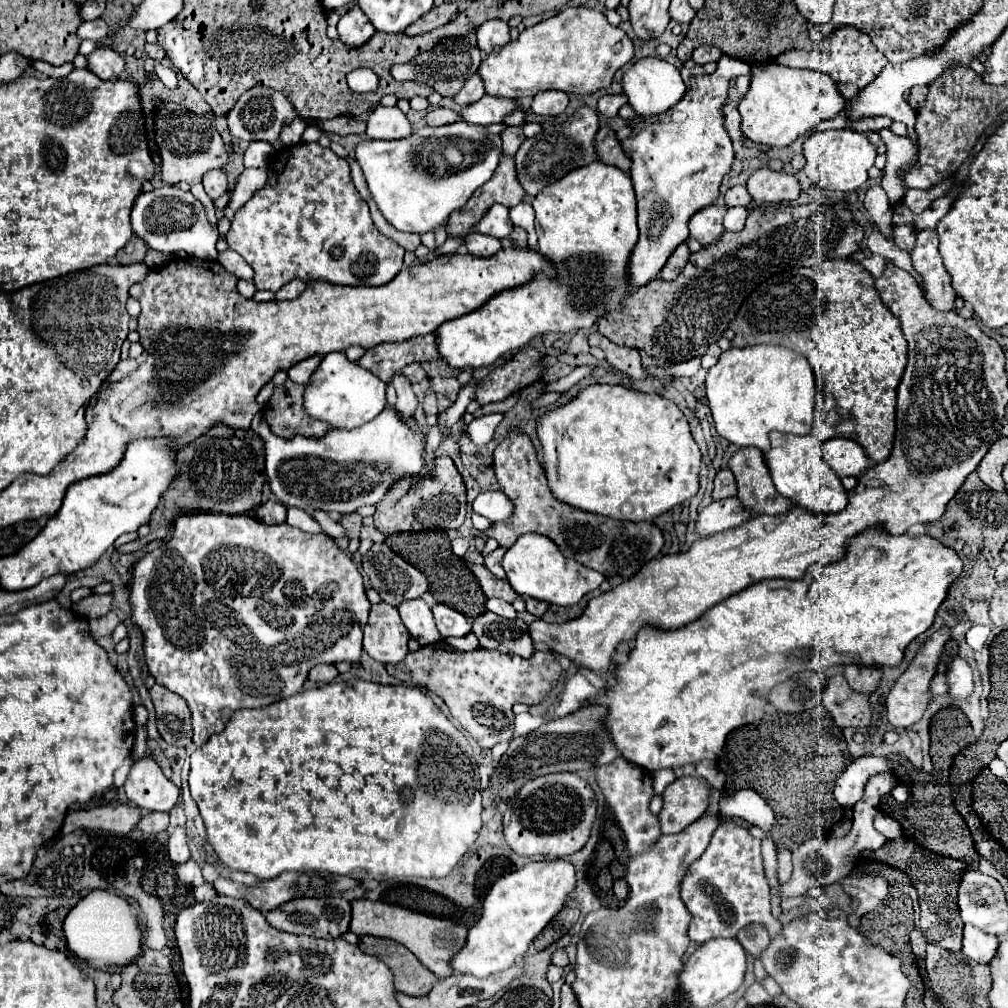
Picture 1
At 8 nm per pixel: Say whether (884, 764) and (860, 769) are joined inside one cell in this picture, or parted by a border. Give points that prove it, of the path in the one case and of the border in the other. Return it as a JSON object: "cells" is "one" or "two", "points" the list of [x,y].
{"cells":"one","points":[[872,764]]}

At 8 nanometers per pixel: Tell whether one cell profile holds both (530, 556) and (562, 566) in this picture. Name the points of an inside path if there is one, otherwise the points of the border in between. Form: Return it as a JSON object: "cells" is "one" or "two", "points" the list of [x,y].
{"cells":"one","points":[[547,557]]}

